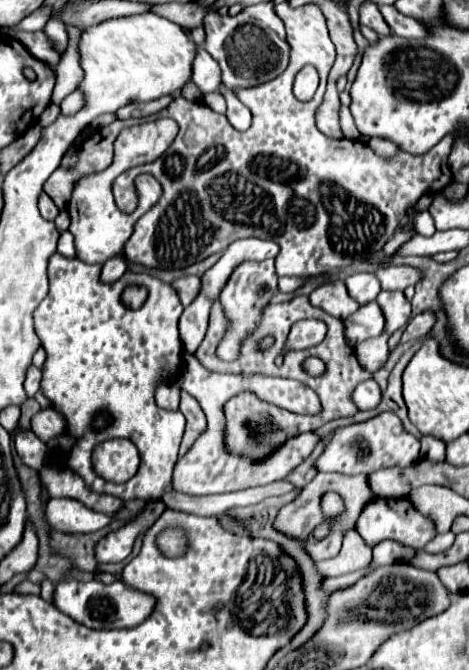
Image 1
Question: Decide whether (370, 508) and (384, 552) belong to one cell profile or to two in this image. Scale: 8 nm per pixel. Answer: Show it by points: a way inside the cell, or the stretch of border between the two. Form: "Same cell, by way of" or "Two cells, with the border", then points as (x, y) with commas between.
Two cells, with the border (372, 548), (375, 548), (381, 541), (395, 540), (402, 545), (409, 546), (410, 548), (413, 548), (414, 550), (418, 551)

